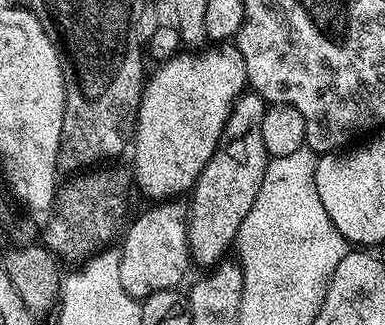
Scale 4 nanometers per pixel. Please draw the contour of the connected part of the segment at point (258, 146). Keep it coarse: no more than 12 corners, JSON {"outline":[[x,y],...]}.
{"outline":[[242,93],[187,203],[189,253],[236,244],[271,158],[265,100]]}

